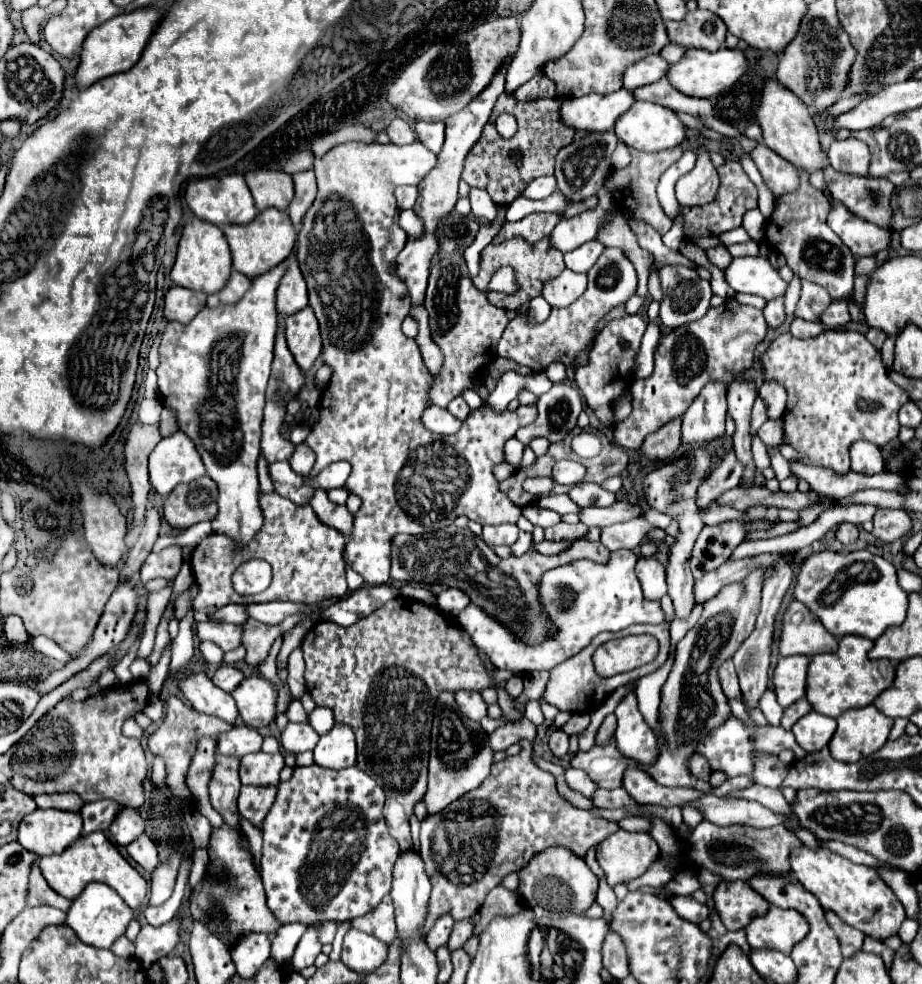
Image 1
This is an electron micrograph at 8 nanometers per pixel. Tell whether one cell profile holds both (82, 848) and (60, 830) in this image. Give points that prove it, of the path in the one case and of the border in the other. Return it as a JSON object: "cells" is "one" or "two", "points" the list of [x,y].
{"cells":"two","points":[[38,858],[65,851],[71,843],[74,843],[82,835]]}

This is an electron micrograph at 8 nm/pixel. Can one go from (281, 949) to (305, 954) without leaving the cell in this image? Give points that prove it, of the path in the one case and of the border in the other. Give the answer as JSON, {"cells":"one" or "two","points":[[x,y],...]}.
{"cells":"two","points":[[290,962],[293,953],[295,952],[297,943],[299,943],[301,937],[305,934],[305,931],[309,929],[309,926]]}

